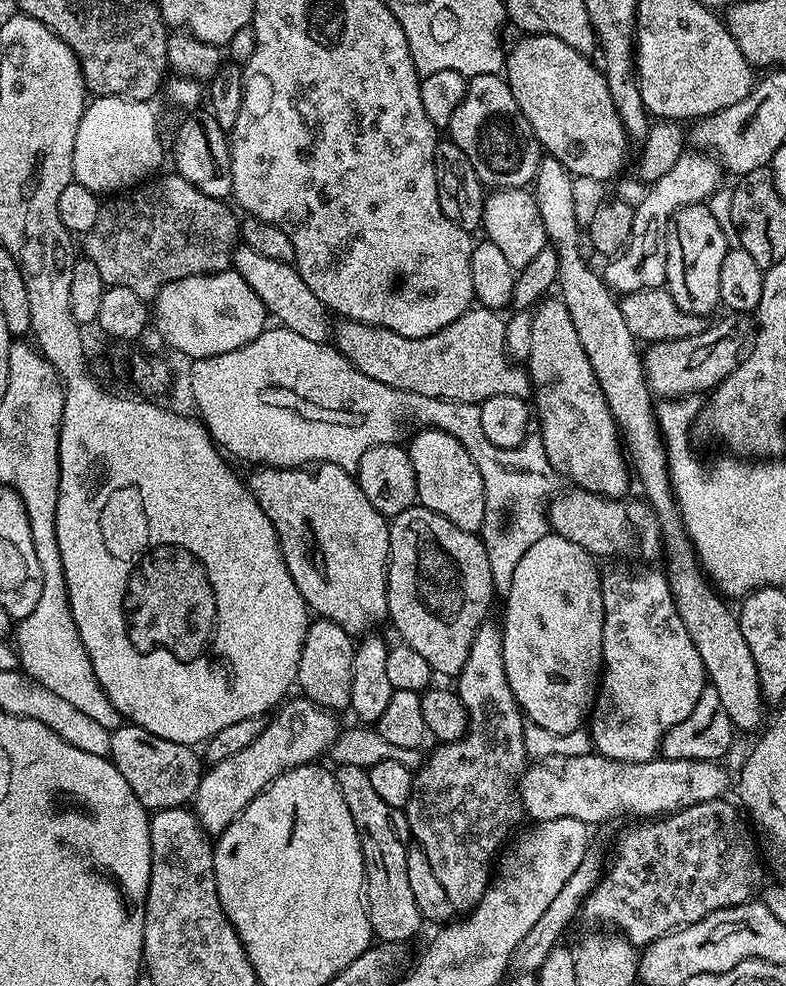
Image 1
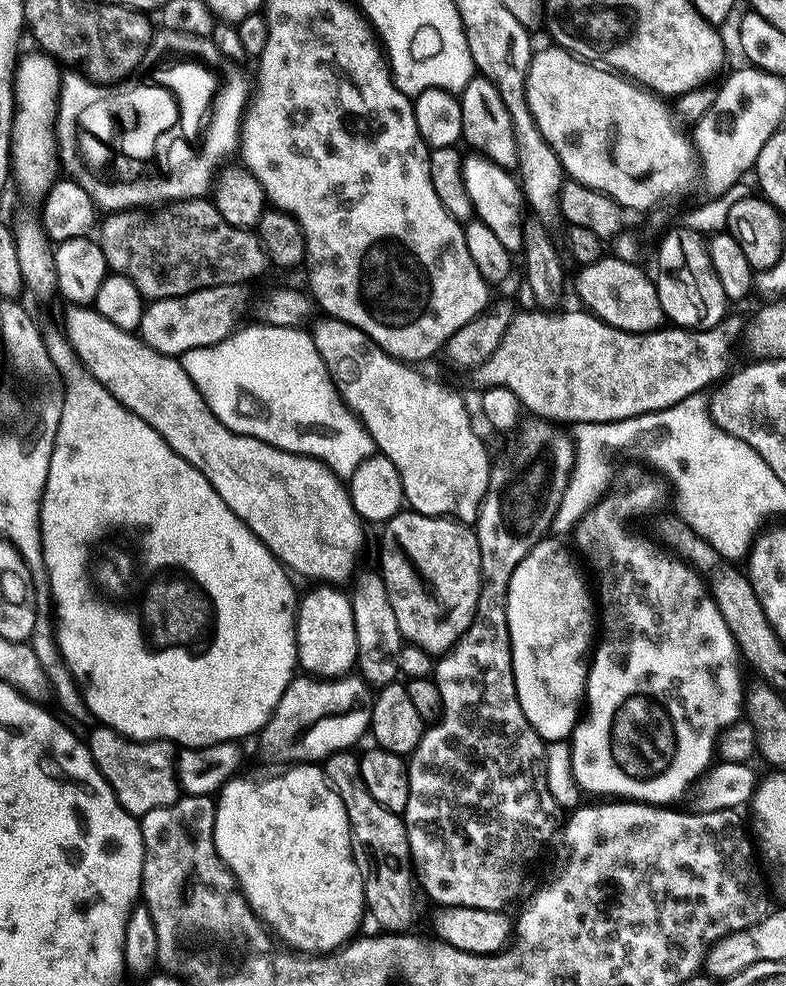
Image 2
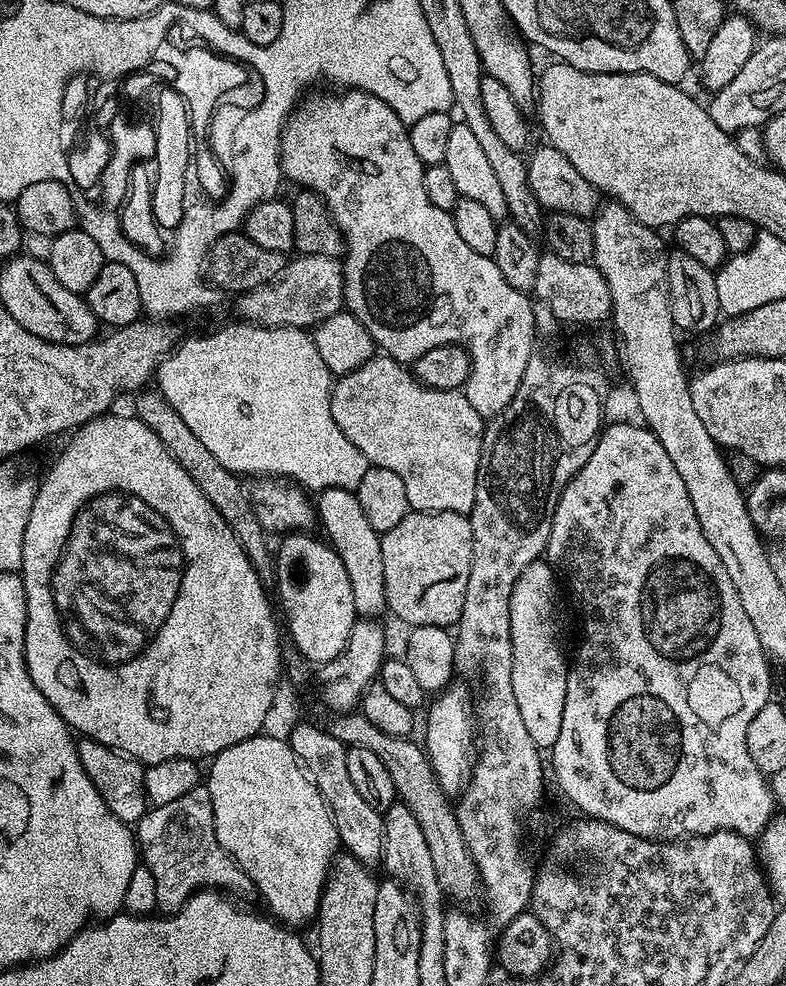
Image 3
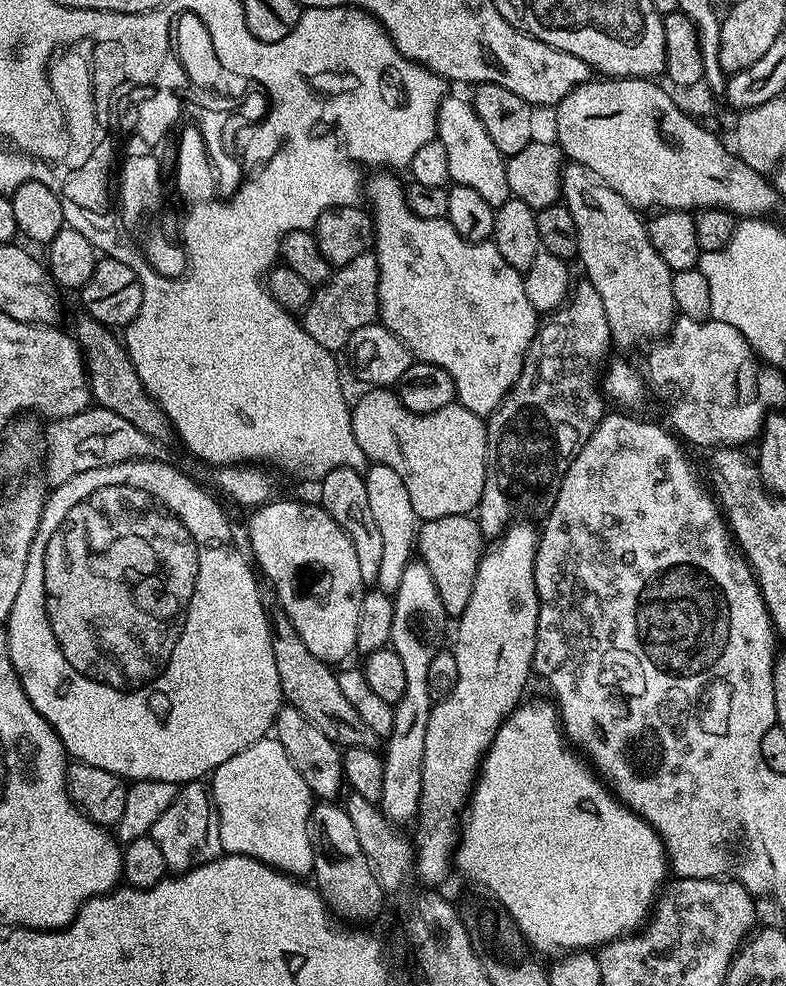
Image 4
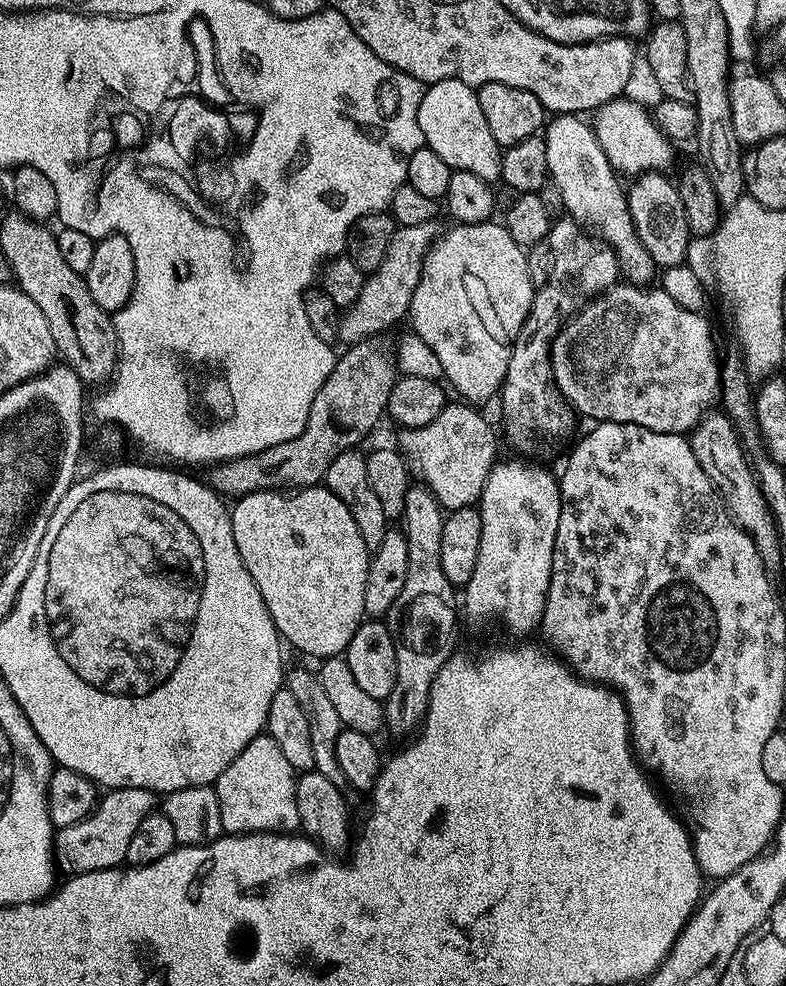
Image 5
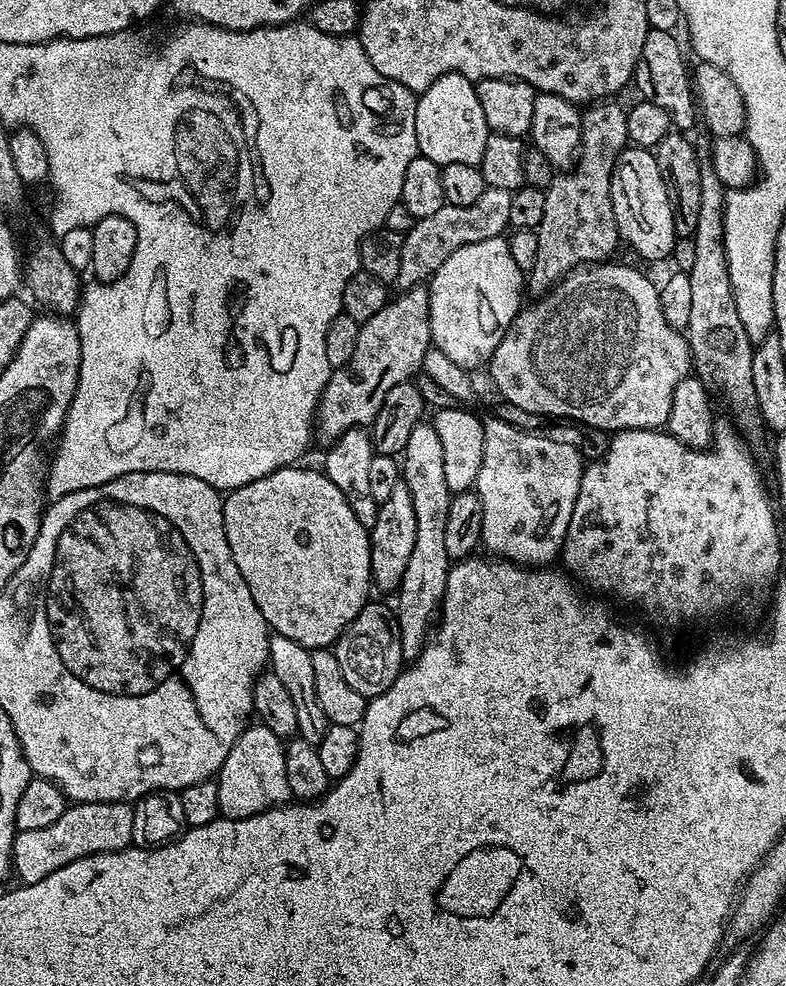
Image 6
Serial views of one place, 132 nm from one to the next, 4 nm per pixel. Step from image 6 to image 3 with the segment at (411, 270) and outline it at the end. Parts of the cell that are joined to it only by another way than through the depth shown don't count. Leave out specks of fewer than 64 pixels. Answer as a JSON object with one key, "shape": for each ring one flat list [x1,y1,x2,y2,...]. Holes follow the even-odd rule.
{"shape":[[310,254,309,256,297,255,296,260,289,259,280,271,277,279,258,286,254,290,243,293,236,304,240,311,241,321,258,324,261,328,298,328,311,330,316,325,326,322,335,312,345,307,344,303,344,266,337,257,323,256,322,254]]}

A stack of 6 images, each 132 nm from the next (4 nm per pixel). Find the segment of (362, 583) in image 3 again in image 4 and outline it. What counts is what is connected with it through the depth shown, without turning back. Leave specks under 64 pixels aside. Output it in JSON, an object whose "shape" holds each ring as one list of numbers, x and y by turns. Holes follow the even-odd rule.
{"shape":[[331,468,325,476,319,477,320,497,318,503,330,518,342,528,354,546,354,555,358,558,358,570,365,585,372,586,382,576,382,534,374,522,370,506,366,499,366,482,363,475,352,468]]}

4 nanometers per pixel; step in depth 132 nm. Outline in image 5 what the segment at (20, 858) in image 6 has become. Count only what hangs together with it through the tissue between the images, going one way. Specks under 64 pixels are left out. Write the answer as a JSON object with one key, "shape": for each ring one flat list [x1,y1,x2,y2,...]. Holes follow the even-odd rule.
{"shape":[[113,788,105,791,97,799,90,815,74,822,74,826,66,826,55,833,52,854,57,869,64,874,75,874,121,867,126,861,126,850,130,846,130,838,134,838,134,830,138,830,142,818,153,812,157,804,157,793,145,788]]}

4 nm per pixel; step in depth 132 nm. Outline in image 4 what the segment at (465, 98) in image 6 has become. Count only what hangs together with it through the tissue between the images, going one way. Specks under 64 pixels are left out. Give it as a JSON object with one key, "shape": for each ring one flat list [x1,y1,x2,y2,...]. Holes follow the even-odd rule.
{"shape":[[445,95,436,112,436,136,446,146,446,158,450,162,452,184,470,186,470,190,482,194,492,208,498,209,512,196,510,182,506,182,506,157,490,142,486,126,476,117,471,103,460,96]]}

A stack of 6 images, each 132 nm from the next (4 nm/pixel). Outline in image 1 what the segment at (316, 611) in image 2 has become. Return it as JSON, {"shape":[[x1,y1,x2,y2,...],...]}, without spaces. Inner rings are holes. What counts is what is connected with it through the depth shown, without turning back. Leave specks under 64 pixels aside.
{"shape":[[323,618,313,619,306,630,302,658,296,671,296,684,304,691,301,692,303,699,313,700,320,708,327,708,336,714,345,711,350,702,350,678,355,653,353,637,342,630,342,626]]}

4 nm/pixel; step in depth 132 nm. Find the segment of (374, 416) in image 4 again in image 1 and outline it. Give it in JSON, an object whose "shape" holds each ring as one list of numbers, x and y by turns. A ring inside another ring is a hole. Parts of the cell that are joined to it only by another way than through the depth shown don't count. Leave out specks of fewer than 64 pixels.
{"shape":[[240,242,232,252,232,268,242,278,246,278,250,290,262,298,262,306,266,306,269,317,279,327,294,330,294,334,302,334,302,338,310,338,310,342,322,344,329,339,330,313,322,302,318,302,318,298,314,298,314,290,302,282,299,272,292,264,274,262,274,258,265,258,263,254,250,250,250,246],[426,428,415,433,417,436,406,444,408,457,414,466,414,482,416,483,416,499,421,505,434,514,442,514,454,526,464,532,479,533,484,526,486,514,486,498,482,486,482,474,478,474,478,466,474,466,474,458,450,434,437,428]]}

